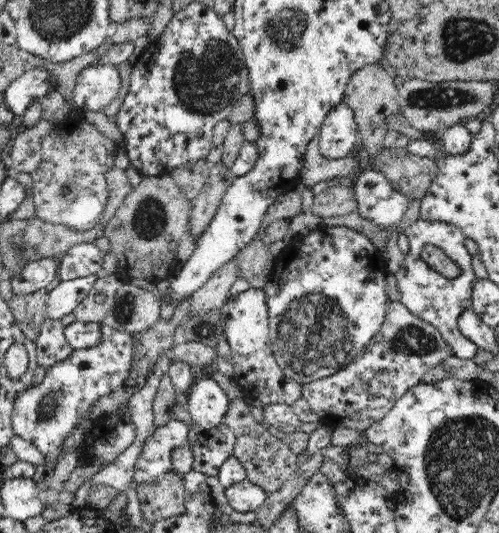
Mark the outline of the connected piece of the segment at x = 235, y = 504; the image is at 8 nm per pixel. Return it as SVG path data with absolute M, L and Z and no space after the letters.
M248 479L227 487L223 490L222 497L238 512L256 512L265 502L268 493Z

